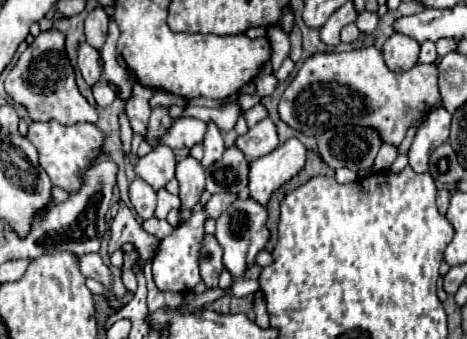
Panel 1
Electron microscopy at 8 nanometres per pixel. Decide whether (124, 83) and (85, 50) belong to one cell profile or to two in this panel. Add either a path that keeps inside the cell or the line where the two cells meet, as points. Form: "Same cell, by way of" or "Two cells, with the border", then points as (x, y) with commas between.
Two cells, with the border (100, 52), (100, 60), (103, 68), (102, 78)

